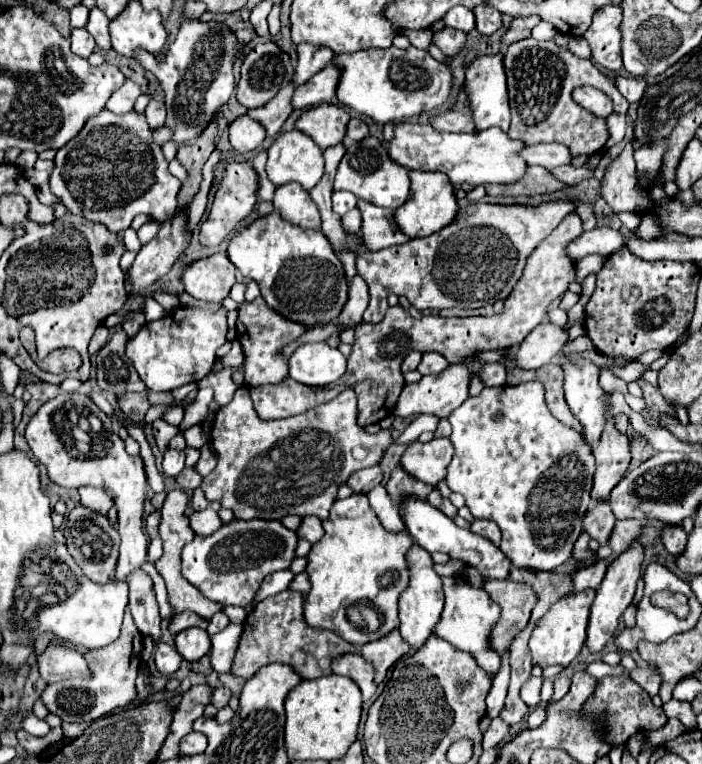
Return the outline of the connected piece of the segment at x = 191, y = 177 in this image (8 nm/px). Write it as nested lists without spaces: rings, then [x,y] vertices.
[[[212,119],[208,127],[204,129],[204,135],[200,139],[192,139],[192,143],[182,143],[178,149],[178,161],[188,169],[188,179],[182,183],[182,189],[178,193],[178,205],[184,207],[192,203],[194,195],[198,193],[200,181],[202,181],[202,167],[208,161],[210,153],[216,149],[214,137],[218,133],[218,123]]]

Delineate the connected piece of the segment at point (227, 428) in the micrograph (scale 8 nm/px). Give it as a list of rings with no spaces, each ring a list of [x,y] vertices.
[[[240,387],[240,389],[236,391],[234,399],[218,411],[218,417],[216,417],[214,423],[212,423],[210,443],[212,443],[212,449],[214,449],[214,453],[216,453],[216,457],[218,457],[218,465],[216,465],[216,469],[214,469],[208,477],[204,477],[204,481],[202,481],[202,489],[204,489],[208,501],[218,501],[222,507],[232,509],[232,513],[234,513],[238,519],[256,519],[256,517],[258,517],[258,519],[282,519],[284,515],[294,515],[294,513],[296,513],[296,515],[302,515],[302,517],[306,517],[306,515],[316,515],[316,517],[320,517],[320,519],[326,519],[326,517],[328,517],[328,511],[330,511],[330,507],[332,507],[332,503],[334,503],[334,499],[336,499],[336,491],[338,491],[340,483],[346,483],[346,479],[350,477],[350,473],[354,473],[354,471],[358,471],[358,469],[378,465],[378,463],[382,461],[382,457],[384,457],[388,445],[392,443],[392,435],[390,435],[390,431],[378,431],[376,435],[368,435],[362,427],[358,427],[358,423],[356,423],[356,393],[354,393],[352,389],[342,391],[342,393],[340,393],[338,397],[334,397],[332,401],[328,401],[328,403],[324,403],[324,405],[320,405],[320,407],[316,407],[316,409],[310,409],[310,411],[306,411],[306,413],[302,413],[302,415],[294,415],[294,417],[288,417],[288,419],[264,421],[264,419],[260,419],[260,417],[256,415],[256,411],[254,411],[254,407],[252,407],[252,399],[250,399],[250,393],[248,393],[248,387]]]

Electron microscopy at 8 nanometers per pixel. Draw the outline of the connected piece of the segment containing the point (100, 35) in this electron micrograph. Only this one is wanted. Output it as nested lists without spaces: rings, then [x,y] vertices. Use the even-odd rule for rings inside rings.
[[[100,7],[90,9],[90,19],[86,23],[86,29],[94,37],[94,41],[100,49],[110,49],[112,47],[110,33],[108,33],[108,17],[104,15],[104,11],[100,11]]]

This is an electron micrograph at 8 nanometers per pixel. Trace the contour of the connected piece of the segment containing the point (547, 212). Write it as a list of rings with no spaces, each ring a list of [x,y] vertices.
[[[556,199],[538,207],[470,203],[460,209],[454,223],[444,227],[444,237],[434,233],[382,251],[360,253],[356,269],[370,289],[370,303],[363,321],[372,324],[382,321],[390,293],[408,297],[416,309],[434,311],[444,307],[478,309],[504,301],[522,277],[528,255],[574,209],[574,199]]]

